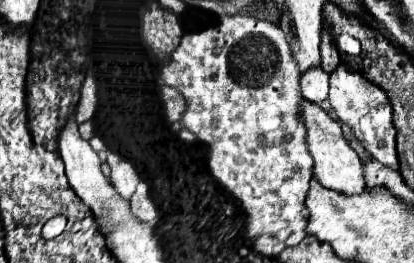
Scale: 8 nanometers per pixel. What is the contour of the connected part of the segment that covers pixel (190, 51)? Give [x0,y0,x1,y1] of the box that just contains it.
[161,16,313,246]

